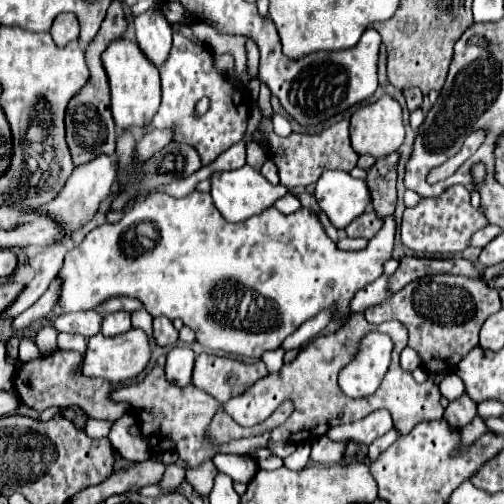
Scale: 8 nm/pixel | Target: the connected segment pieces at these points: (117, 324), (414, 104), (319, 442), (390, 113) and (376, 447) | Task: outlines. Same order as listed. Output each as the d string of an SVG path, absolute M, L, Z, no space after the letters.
M112 312L112 314L104 316L100 332L104 336L118 336L118 334L128 332L130 328L132 326L130 326L130 314L128 312Z
M406 88L404 90L404 98L406 98L406 104L408 104L410 112L422 106L422 92L418 88Z
M326 436L314 438L312 440L312 460L322 466L332 466L342 462L342 444L344 442L334 442Z
M384 94L380 100L358 108L350 118L350 142L356 154L370 154L374 158L384 158L400 148L404 142L404 124L402 124L402 110L400 104Z
M392 428L392 430L390 430L390 432L386 432L382 438L374 440L374 442L370 444L368 458L370 458L370 460L376 460L376 458L378 458L378 456L380 456L380 454L382 454L382 452L384 452L384 450L394 442L394 440L396 440L396 438L398 438L398 432Z

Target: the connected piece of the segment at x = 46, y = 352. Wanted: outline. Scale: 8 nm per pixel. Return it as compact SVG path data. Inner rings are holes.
M44 326L38 336L36 336L36 346L40 350L42 356L50 356L52 352L58 350L58 344L56 344L56 338L58 338L58 330L54 326Z

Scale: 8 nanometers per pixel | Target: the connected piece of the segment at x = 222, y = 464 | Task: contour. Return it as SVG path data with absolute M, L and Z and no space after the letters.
M218 454L214 460L214 466L218 472L228 474L234 482L244 482L248 484L254 474L258 472L258 464L250 456L234 456L234 454Z

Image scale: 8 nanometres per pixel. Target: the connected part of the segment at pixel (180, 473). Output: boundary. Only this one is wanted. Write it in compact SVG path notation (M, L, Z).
M174 464L174 466L168 466L168 468L166 468L166 472L164 472L162 480L158 482L158 486L160 486L164 492L172 494L182 482L184 482L184 468L180 468L180 466Z

